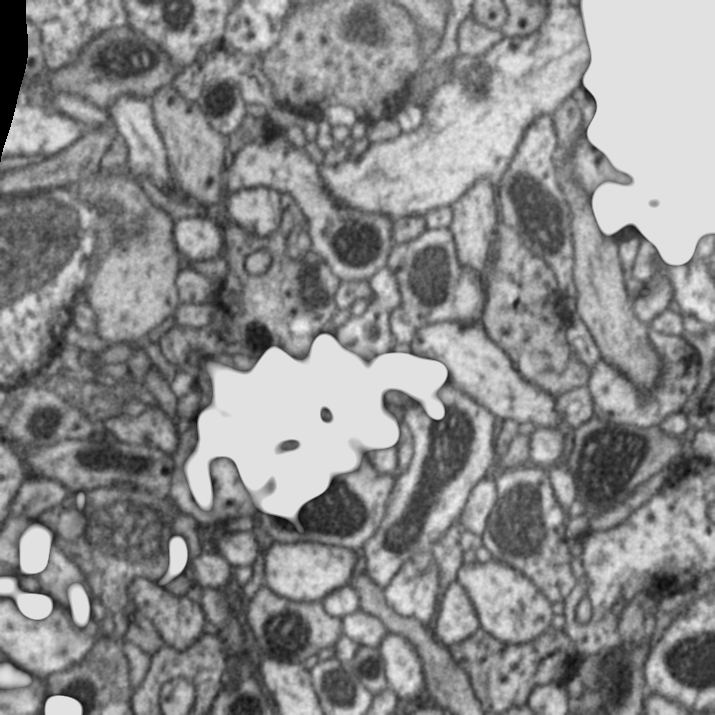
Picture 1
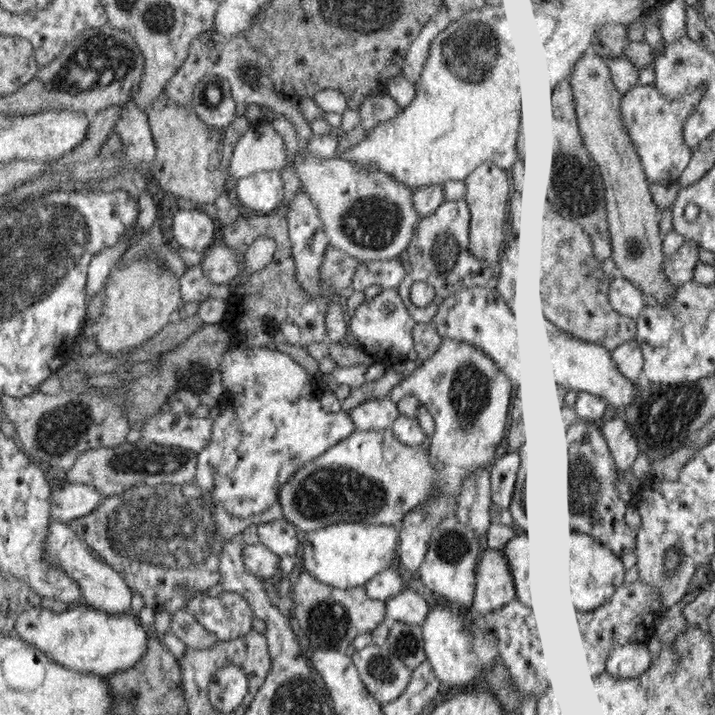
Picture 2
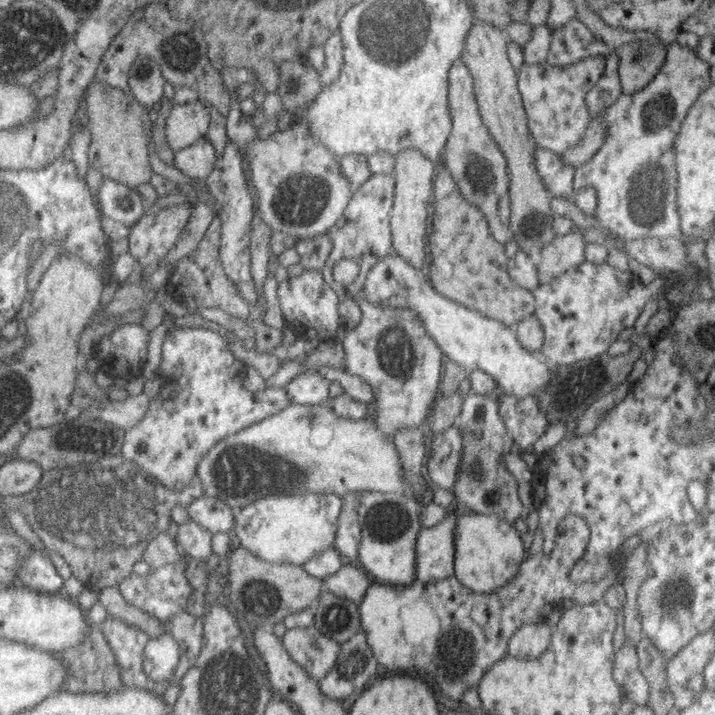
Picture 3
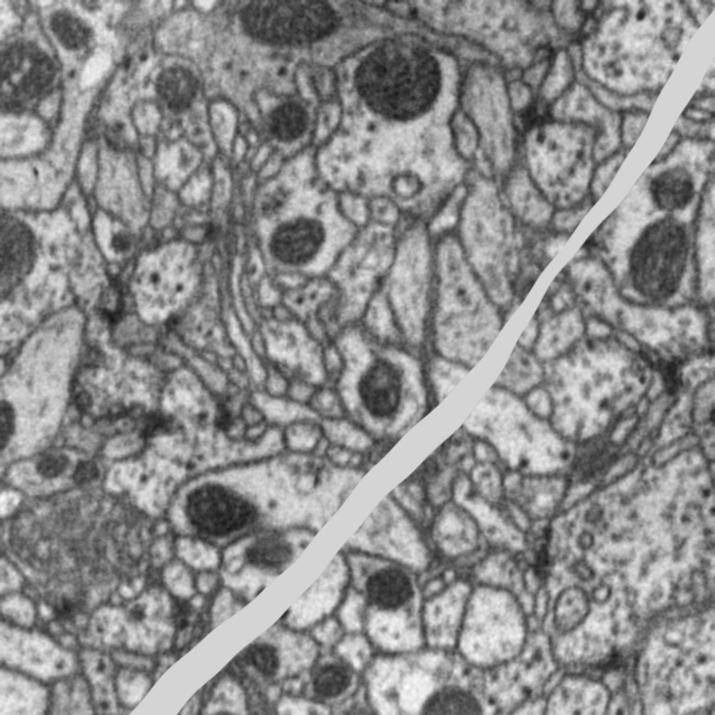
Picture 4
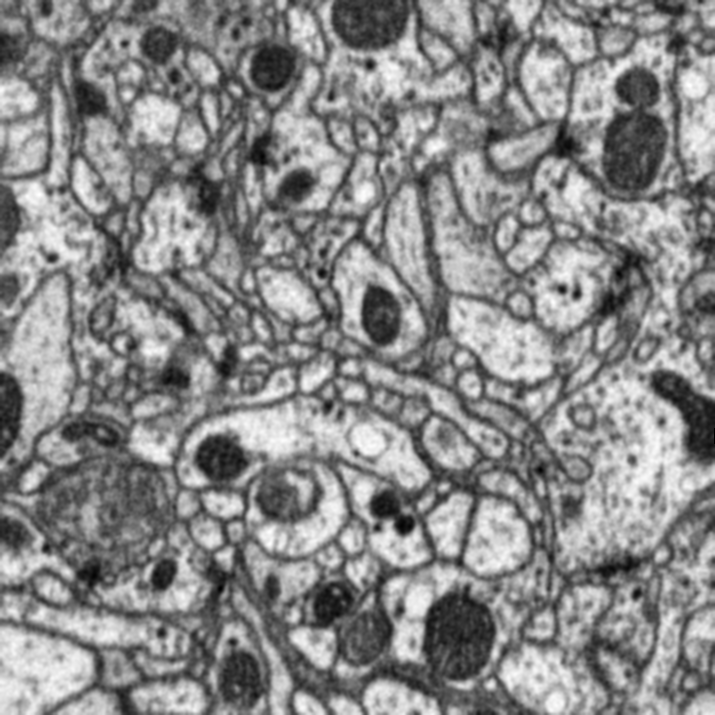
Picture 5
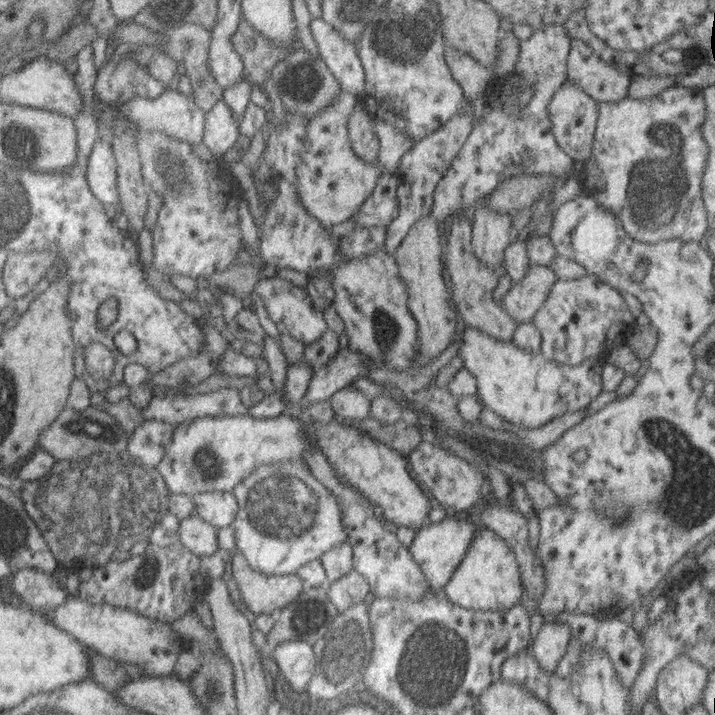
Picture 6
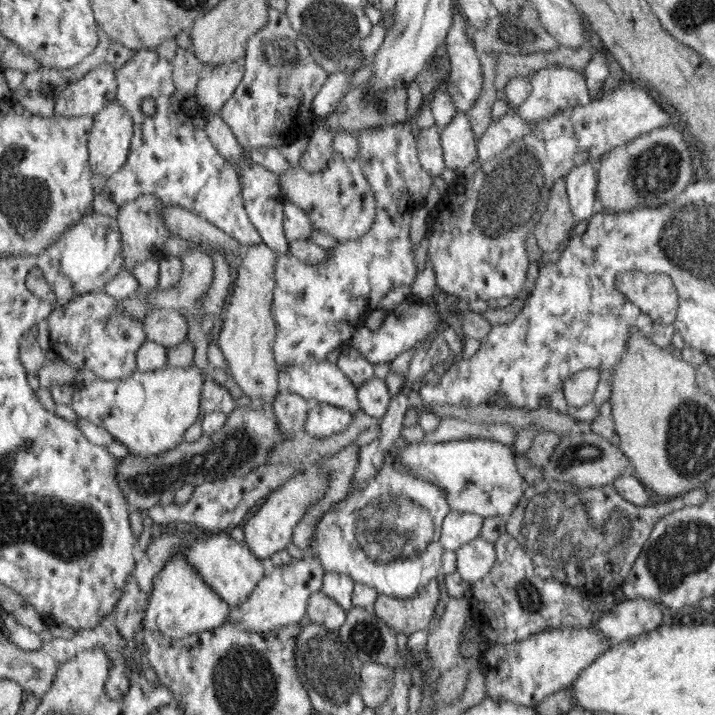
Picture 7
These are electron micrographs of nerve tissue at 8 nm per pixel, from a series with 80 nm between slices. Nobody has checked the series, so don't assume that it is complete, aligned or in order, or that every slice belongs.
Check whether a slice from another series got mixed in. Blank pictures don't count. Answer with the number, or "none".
none

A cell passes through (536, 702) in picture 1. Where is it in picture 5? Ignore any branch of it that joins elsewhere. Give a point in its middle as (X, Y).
(542, 628)

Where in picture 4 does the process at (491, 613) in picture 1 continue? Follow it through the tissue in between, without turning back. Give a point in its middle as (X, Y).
(493, 628)

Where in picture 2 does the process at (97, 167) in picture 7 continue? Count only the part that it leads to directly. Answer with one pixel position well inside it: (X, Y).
(656, 125)

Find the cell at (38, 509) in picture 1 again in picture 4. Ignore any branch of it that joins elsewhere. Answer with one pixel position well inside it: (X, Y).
(1, 505)

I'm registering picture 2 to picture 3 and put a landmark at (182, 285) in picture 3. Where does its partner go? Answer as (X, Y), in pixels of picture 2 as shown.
(252, 307)

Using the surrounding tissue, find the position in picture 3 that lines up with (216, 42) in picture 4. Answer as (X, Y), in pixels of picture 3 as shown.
(220, 5)

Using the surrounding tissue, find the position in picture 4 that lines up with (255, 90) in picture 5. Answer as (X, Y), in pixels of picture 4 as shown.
(269, 139)

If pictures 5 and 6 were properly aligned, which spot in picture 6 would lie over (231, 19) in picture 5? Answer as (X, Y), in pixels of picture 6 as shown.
(264, 29)

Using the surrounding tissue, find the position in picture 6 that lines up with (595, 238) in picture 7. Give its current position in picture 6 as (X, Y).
(87, 212)

